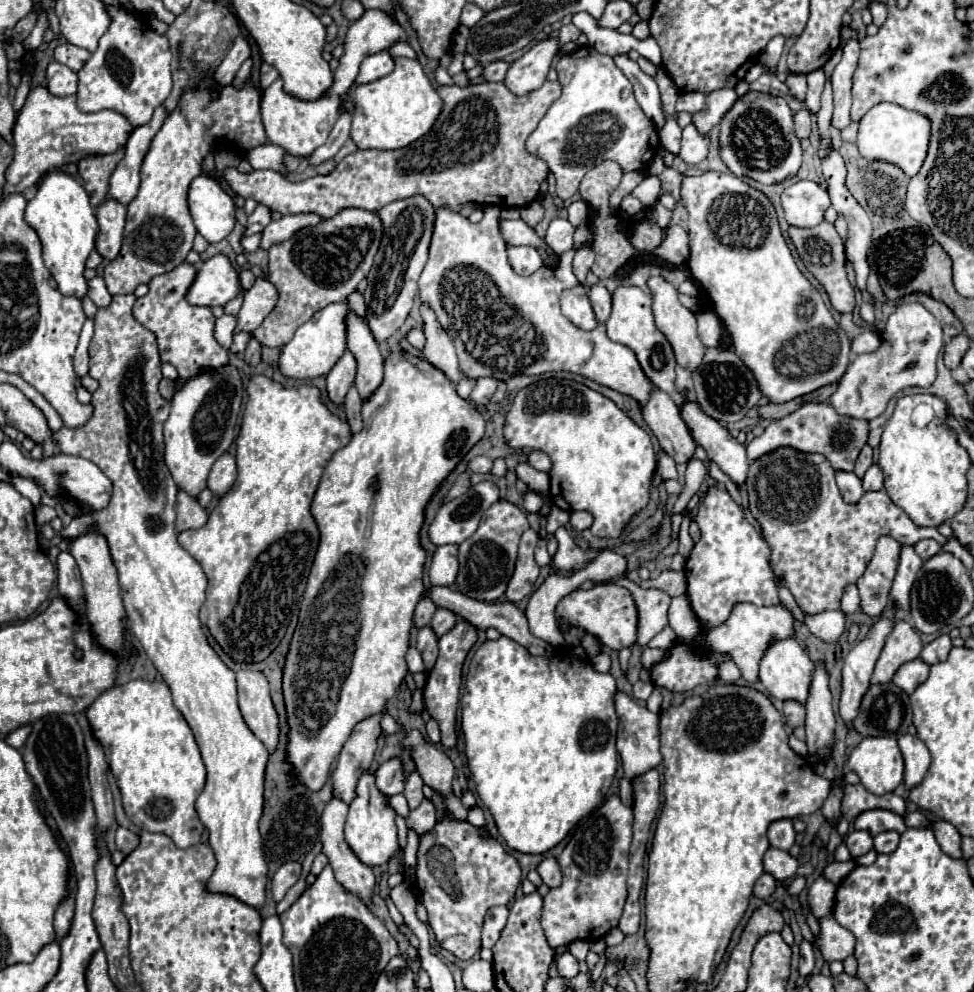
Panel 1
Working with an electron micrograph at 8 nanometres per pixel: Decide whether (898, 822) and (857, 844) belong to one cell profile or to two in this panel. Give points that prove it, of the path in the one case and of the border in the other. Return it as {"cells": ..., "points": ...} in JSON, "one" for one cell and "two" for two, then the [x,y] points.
{"cells":"two","points":[[854,829],[867,831],[873,838]]}

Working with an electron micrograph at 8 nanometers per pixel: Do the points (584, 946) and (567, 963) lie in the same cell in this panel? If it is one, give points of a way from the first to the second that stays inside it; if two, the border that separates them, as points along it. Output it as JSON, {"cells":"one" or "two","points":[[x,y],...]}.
{"cells":"two","points":[[566,949],[569,951],[569,953],[572,953],[572,955],[574,955],[576,959],[578,959],[579,963]]}

